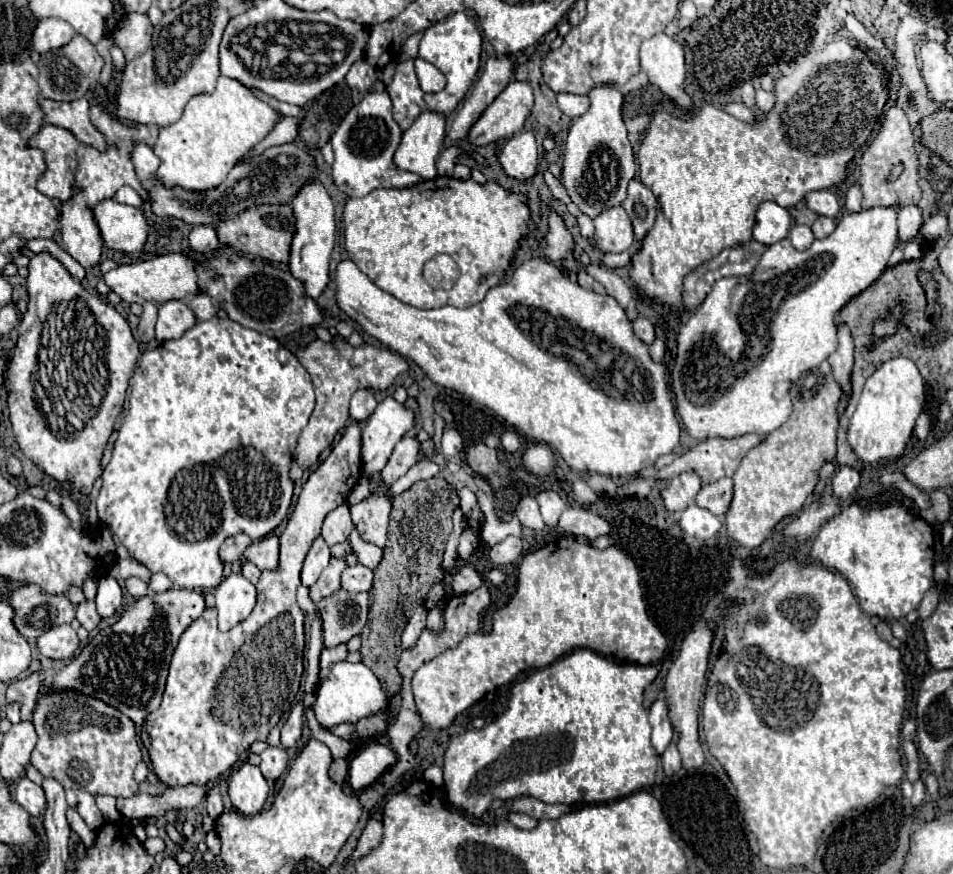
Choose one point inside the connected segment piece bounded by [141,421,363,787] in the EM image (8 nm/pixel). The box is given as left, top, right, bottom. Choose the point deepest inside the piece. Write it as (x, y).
(225, 690)

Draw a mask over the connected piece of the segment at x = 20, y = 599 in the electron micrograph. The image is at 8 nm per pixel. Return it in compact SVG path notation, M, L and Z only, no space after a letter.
M39 585L9 591L7 601L15 609L15 627L27 639L37 639L47 629L75 619L75 605L65 595L49 595Z

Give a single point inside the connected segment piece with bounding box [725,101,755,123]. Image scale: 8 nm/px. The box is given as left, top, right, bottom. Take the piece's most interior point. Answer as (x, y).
(735, 108)

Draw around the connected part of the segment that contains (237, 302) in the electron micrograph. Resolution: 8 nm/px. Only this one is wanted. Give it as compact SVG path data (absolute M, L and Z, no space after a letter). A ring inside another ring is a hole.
M219 247L213 257L195 265L199 277L199 289L213 297L229 319L247 329L255 329L267 337L281 339L301 327L315 327L323 321L319 305L305 293L301 281L297 281L287 269L271 265L267 261L247 259L233 247Z

